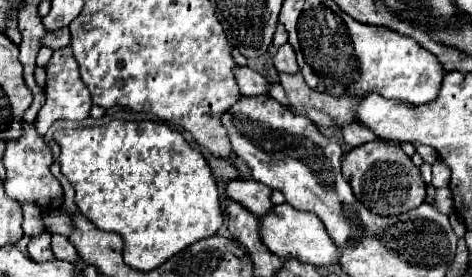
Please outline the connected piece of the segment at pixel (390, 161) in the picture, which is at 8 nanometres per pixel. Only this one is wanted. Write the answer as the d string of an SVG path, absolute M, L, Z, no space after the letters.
M367 142L351 148L343 158L343 176L351 184L353 194L361 204L377 216L397 216L409 212L425 202L425 182L419 168L397 144L389 142Z

